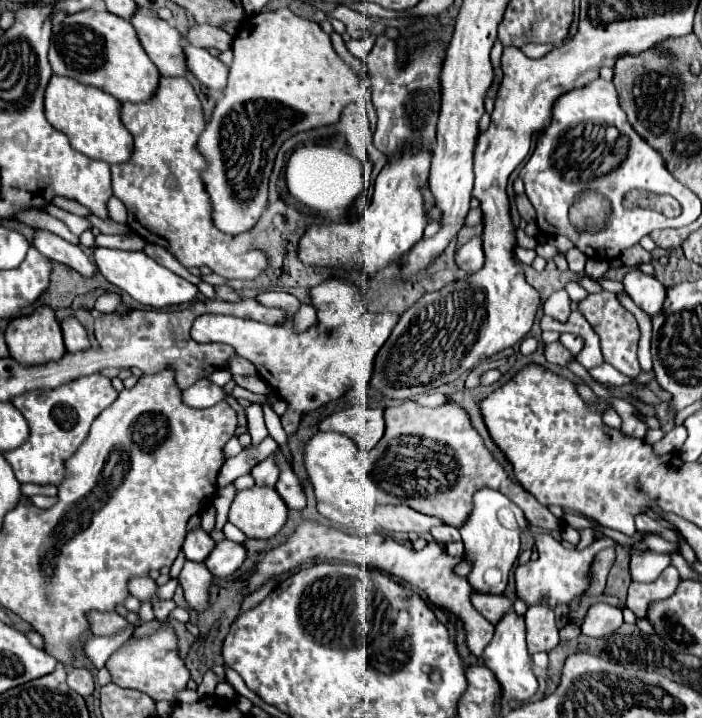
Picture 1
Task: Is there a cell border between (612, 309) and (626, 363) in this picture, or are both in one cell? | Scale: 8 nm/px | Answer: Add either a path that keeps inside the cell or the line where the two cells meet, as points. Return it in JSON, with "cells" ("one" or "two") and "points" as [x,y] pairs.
{"cells":"one","points":[[616,319],[624,330],[617,361]]}

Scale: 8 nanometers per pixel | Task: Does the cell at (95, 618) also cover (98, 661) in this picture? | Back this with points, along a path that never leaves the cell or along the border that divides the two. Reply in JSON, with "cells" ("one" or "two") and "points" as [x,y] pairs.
{"cells":"two","points":[[89,635],[99,637],[112,637],[116,634],[122,633],[129,626],[129,623]]}

